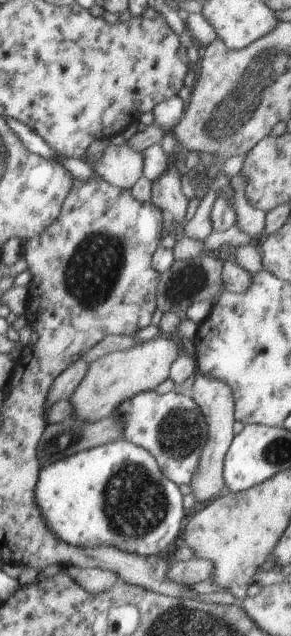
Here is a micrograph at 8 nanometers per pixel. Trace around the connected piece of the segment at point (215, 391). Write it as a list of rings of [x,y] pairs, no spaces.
[[[200,370],[196,372],[196,381],[190,390],[190,395],[194,402],[198,405],[206,426],[208,426],[208,440],[206,446],[200,454],[200,464],[198,470],[190,482],[191,492],[196,502],[206,502],[214,496],[219,496],[220,490],[224,487],[223,479],[223,460],[224,456],[234,438],[234,418],[235,402],[232,390],[226,382],[216,380],[216,378],[208,378],[204,374],[200,374]]]

